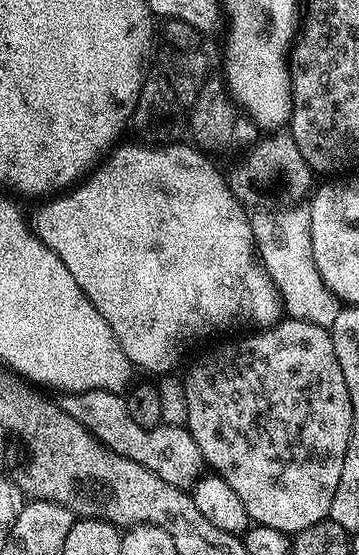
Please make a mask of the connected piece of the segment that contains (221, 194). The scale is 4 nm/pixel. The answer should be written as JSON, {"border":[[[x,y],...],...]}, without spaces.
{"border":[[[144,142],[125,143],[118,143],[107,158],[102,159],[76,186],[38,203],[41,205],[38,206],[37,213],[31,216],[31,228],[37,239],[57,255],[63,266],[67,266],[71,278],[79,282],[79,290],[87,294],[91,306],[95,306],[95,310],[99,310],[99,314],[103,316],[103,322],[111,326],[119,346],[123,346],[123,354],[127,354],[134,369],[169,374],[180,362],[181,355],[185,352],[185,343],[192,336],[205,336],[212,328],[237,328],[240,324],[272,326],[278,323],[283,316],[281,300],[268,280],[265,269],[261,267],[261,261],[255,255],[250,213],[234,198],[222,172],[220,174],[216,166],[205,157],[208,155],[200,147],[192,143],[185,144],[186,142],[155,145]]]}

